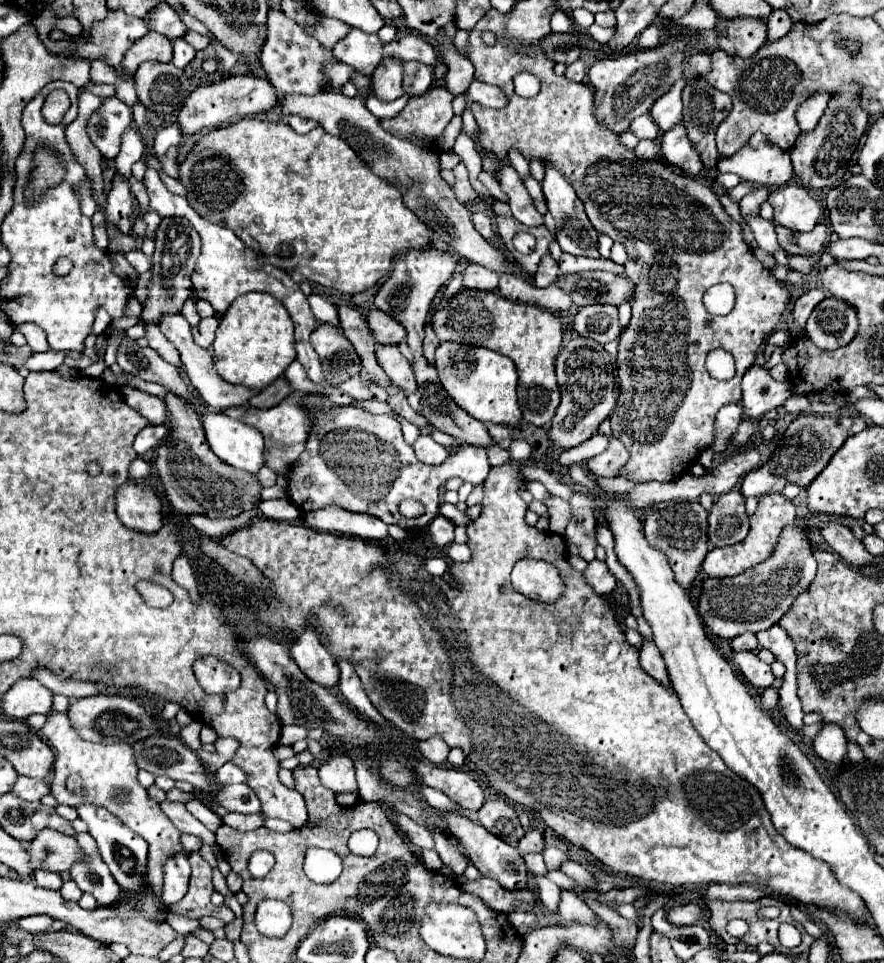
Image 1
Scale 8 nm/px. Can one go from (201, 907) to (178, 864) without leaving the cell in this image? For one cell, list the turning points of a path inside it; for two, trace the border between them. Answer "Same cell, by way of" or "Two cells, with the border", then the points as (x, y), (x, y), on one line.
Two cells, with the border (170, 907), (173, 906), (175, 903), (178, 903), (188, 893), (189, 881), (191, 877), (189, 853)

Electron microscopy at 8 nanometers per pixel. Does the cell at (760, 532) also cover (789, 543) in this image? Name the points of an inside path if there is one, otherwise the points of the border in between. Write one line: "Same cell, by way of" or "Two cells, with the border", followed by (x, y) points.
Two cells, with the border (707, 577), (725, 578), (737, 576), (769, 560), (772, 557), (773, 551), (777, 548), (780, 534), (786, 526), (792, 525), (797, 520), (797, 517)

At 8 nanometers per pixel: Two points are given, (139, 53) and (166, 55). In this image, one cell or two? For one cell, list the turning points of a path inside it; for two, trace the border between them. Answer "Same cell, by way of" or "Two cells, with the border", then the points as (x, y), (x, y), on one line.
Same cell, by way of (154, 44)

